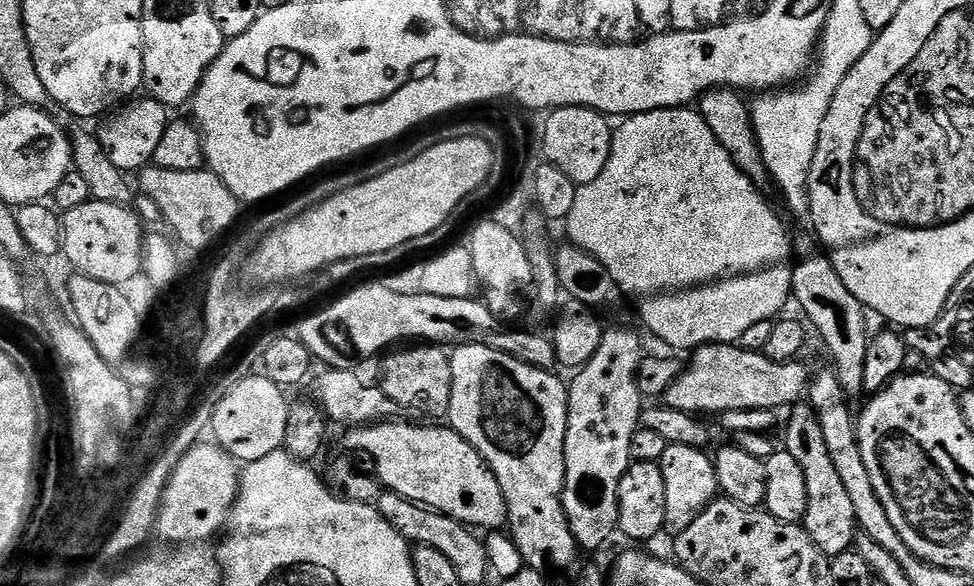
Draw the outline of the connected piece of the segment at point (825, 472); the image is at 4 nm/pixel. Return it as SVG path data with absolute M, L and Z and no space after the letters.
M810 406L800 407L793 407L787 413L788 429L784 432L783 447L794 454L798 466L802 466L802 478L806 478L806 518L802 527L824 556L841 556L855 545L858 535L854 505L850 494L846 494L846 486L842 486L842 478L838 478L838 470L830 459L830 450L826 450L822 426L818 426L814 410Z

